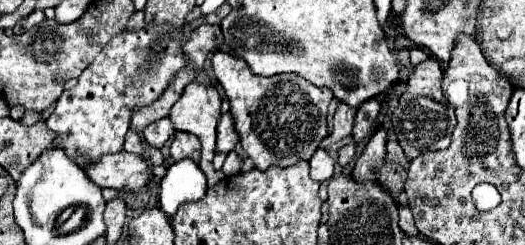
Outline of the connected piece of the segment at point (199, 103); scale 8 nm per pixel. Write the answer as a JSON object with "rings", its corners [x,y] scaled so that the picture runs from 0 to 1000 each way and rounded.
{"rings":[[[358,339],[350,363],[350,388],[339,404],[339,420],[324,445],[324,494],[339,535],[354,535],[366,543],[381,567],[385,584],[385,649],[381,649],[381,690],[389,698],[392,731],[396,731],[396,763],[406,763],[411,747],[423,739],[427,706],[411,698],[406,682],[408,633],[411,633],[411,502],[419,486],[419,388],[411,363],[400,363],[396,347],[370,347]]]}

